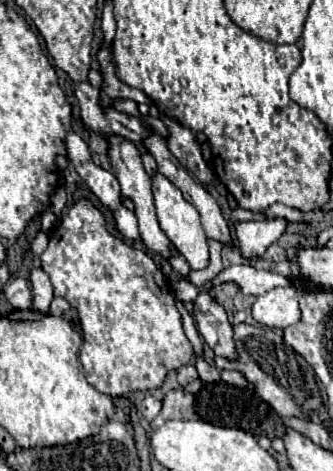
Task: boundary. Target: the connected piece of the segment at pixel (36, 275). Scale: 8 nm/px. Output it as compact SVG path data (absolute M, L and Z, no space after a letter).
M41 268L31 270L31 290L33 290L33 310L47 314L55 294L49 276Z

